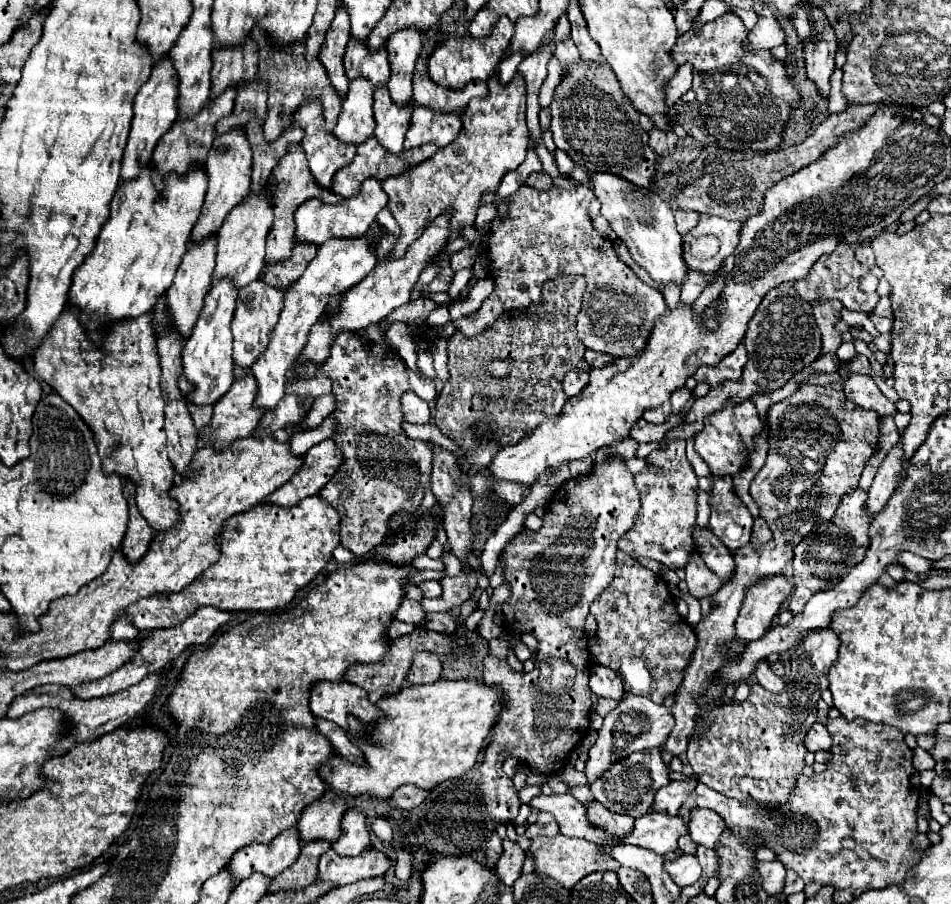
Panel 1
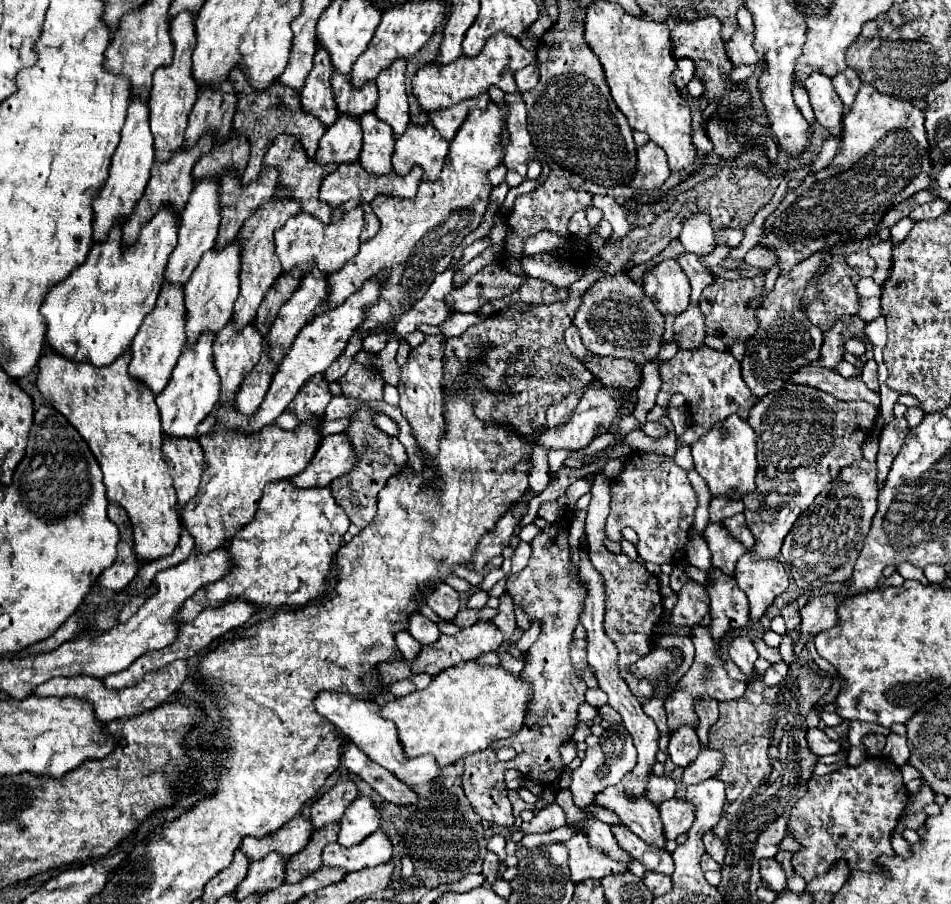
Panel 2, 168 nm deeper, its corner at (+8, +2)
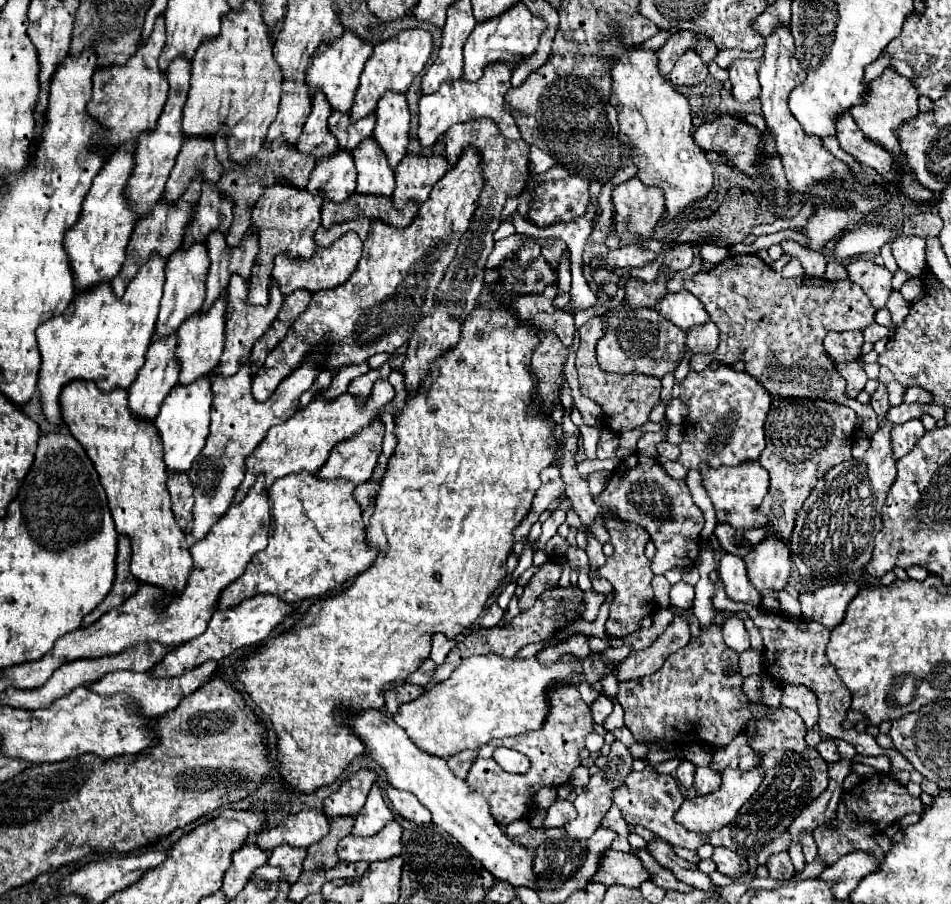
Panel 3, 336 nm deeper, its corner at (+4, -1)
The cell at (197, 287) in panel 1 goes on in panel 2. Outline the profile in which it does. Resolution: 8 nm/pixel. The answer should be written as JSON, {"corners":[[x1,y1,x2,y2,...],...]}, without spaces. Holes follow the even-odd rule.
{"corners":[[164,284,162,292,158,296,158,304,156,308,146,316,140,332,134,338,132,344,132,360,130,360,130,376,142,384,146,384,152,394,158,394,164,390,164,386,170,380,170,374,186,346,186,332,184,332,184,292,182,286,172,286,172,284]]}

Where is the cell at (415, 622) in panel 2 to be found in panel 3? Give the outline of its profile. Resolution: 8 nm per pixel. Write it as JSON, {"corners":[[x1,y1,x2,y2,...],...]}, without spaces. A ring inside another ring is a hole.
{"corners":[[436,633,436,635,432,637,432,651,430,651,430,659,432,659,436,665,440,665,440,663,446,659,448,651,450,651,454,645,456,645,456,641,454,641,454,639,448,639,446,635]]}

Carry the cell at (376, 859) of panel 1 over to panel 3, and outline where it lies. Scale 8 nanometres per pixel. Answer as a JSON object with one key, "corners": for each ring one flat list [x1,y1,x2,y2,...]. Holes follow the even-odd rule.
{"corners":[[392,821,388,823,388,827,384,827,378,835,372,835,368,839,364,837,344,837,338,843,338,857,340,861,366,861,366,863,374,863,374,861,386,861,392,857,400,855,400,837,402,837,402,827]]}

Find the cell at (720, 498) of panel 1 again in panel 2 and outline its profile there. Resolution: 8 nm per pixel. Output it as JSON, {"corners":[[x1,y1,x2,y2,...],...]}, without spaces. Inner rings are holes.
{"corners":[[710,522,706,528,706,540,712,552,712,566,722,570,722,574,726,576,734,576,736,560,746,552,744,546,736,538,732,538,722,528,722,524,714,524,714,522]]}

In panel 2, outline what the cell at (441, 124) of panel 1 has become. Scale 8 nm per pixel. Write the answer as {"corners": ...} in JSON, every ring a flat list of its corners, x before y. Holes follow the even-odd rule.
{"corners":[[410,124,402,138,396,140,392,168,398,176,406,176,414,166,420,166,428,182,438,180,448,156,448,146,450,144,440,138,434,126]]}

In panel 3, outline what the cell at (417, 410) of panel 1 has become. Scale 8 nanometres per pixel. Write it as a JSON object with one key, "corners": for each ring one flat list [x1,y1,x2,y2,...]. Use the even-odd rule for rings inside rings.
{"corners":[[380,379,374,383,372,393,366,399,352,397,350,393,344,393,332,401,318,397,308,407,298,409,286,423,274,425,268,431,268,435,264,437,264,441,246,457,246,475,234,495,234,505,246,497,248,489,256,483,258,475,262,475,262,473,266,477,266,487,270,487,274,483,274,479,286,477,290,473,300,473,300,471,308,471,312,475,318,473,318,469,326,463,330,449,338,441,350,439,350,435,354,435,358,429,366,427,374,417,380,415,380,409,386,403,390,403,392,399,394,399,392,385,388,383,388,379]]}

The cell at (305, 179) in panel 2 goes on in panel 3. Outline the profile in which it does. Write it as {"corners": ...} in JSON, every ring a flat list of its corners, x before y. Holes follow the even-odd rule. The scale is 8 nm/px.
{"corners":[[278,181,272,185,266,185,260,199,256,201,252,209,252,227,258,229,260,235,260,253,254,261,252,267,252,277,250,277,250,303,256,305,256,299,268,299,268,283,270,283,270,271,274,257,278,253,288,251,290,255,300,255,300,257,312,257,318,249,316,245,316,229,322,225,320,223,320,207,322,207,322,197,320,191,310,193,308,189,298,189,290,181]]}

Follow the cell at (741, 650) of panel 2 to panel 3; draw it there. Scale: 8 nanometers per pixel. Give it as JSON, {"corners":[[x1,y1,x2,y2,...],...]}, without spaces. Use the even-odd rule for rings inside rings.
{"corners":[[730,617,724,625,722,625,722,635,724,635,724,643,728,643,728,647,736,653,744,653,750,651,750,639,748,633,744,629,742,619,738,617]]}

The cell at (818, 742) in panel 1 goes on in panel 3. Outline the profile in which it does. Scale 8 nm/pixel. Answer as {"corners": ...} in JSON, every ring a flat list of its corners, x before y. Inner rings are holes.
{"corners":[[822,739,822,741,816,745,816,749,818,749,818,753,826,759,826,763,834,763,834,761,840,757,834,739]]}

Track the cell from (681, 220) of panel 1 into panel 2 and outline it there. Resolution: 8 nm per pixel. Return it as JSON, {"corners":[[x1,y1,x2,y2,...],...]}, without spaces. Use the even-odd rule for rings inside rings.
{"corners":[[694,214,682,224,680,242,686,252,692,252,696,256,708,256,714,252,714,232,710,226,710,218,706,214]]}

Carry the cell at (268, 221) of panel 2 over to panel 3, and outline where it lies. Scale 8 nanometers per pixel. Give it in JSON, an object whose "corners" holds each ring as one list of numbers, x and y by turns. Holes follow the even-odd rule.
{"corners":[[234,273,232,279,230,279,230,285,228,285,228,311,226,311,226,345,224,345,224,353,222,353,222,359,216,367,216,373,220,375,232,375,238,371,238,365,240,365,240,359,246,359,252,351,252,345,254,341,264,335,264,331,270,327,272,319,276,317,276,311,280,311,280,303,284,299,284,295,280,293,280,287,276,283,276,279,270,281,270,301,268,305,250,305,248,303,248,281]]}

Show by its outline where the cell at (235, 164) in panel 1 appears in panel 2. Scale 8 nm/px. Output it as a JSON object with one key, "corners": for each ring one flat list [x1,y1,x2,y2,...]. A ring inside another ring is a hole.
{"corners":[[204,180,198,182,194,186,194,192,186,204,186,208,180,214,180,224,178,224,178,244,174,248,174,252,170,254,166,272,164,272,164,280,168,284,180,284,184,286,192,272,196,270,200,258,204,252,214,248,216,236,218,236,218,224,220,224,220,206,218,206,218,188,220,182,218,180]]}

